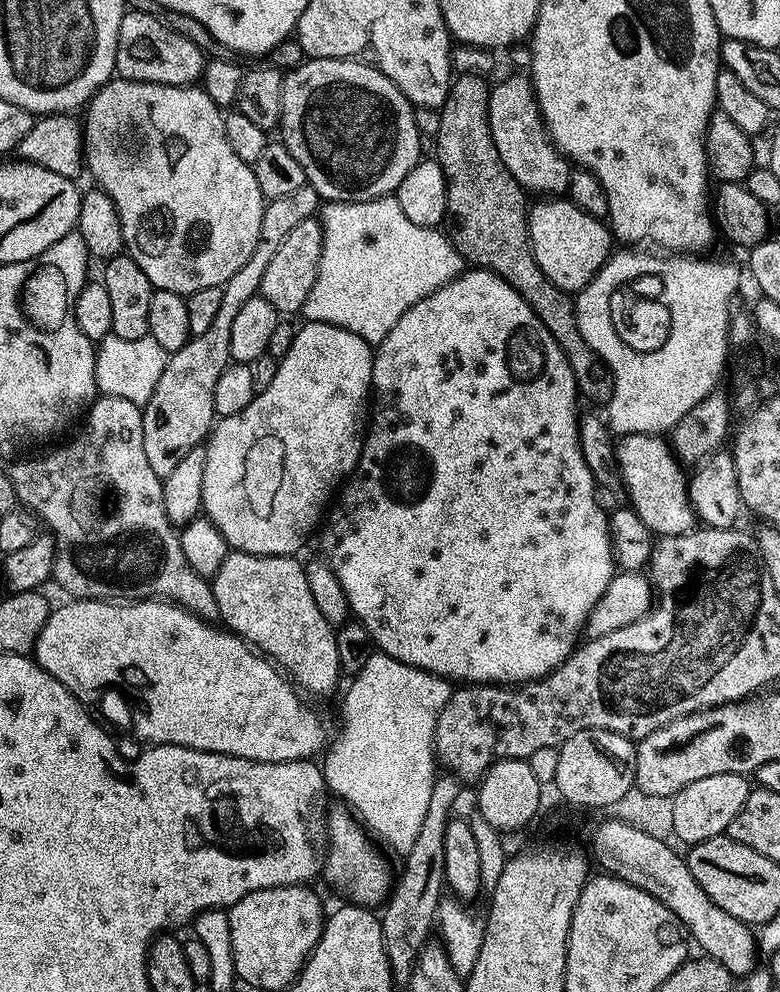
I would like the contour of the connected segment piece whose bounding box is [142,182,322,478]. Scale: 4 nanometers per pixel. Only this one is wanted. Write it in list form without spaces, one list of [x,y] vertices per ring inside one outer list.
[[[307,182],[298,190],[294,190],[294,194],[286,194],[284,198],[274,198],[267,201],[259,213],[260,237],[256,239],[253,254],[251,254],[249,261],[223,284],[222,303],[210,330],[206,330],[206,334],[193,336],[186,342],[186,346],[182,346],[182,350],[173,352],[167,357],[162,376],[159,378],[150,400],[142,407],[144,413],[142,418],[142,450],[146,450],[146,462],[150,462],[150,470],[154,470],[156,476],[161,478],[169,476],[178,467],[178,462],[182,462],[182,458],[186,458],[186,454],[190,454],[190,450],[201,447],[209,439],[214,428],[214,421],[217,419],[214,410],[214,386],[217,384],[222,370],[226,370],[226,366],[232,360],[230,326],[234,326],[234,318],[238,315],[238,310],[242,310],[242,306],[246,306],[246,302],[250,302],[250,298],[259,293],[262,273],[266,271],[270,258],[274,258],[274,250],[278,250],[278,246],[282,246],[282,238],[286,238],[286,234],[290,234],[290,230],[294,230],[294,226],[298,226],[298,222],[306,222],[306,218],[316,216],[321,204],[319,194]]]

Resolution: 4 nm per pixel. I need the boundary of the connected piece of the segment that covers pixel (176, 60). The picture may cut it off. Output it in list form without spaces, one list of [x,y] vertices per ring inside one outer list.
[[[135,10],[125,11],[118,26],[115,75],[121,80],[137,80],[151,84],[179,84],[192,86],[204,75],[206,53],[194,46],[190,38],[182,38],[170,26],[158,22],[150,14]]]

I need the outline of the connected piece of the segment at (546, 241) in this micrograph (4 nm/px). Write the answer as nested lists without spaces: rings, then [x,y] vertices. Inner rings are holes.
[[[544,198],[541,204],[533,203],[528,214],[528,243],[532,246],[532,256],[538,262],[542,274],[554,282],[563,292],[581,292],[604,265],[614,244],[609,225],[601,217],[586,214],[567,198]]]

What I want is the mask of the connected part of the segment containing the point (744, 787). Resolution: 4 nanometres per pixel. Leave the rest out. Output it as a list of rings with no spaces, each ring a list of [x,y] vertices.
[[[731,772],[730,774],[710,774],[710,778],[698,778],[698,782],[690,782],[690,786],[686,786],[674,797],[673,802],[673,834],[677,841],[681,840],[685,846],[693,846],[702,843],[706,839],[715,836],[723,836],[727,833],[730,822],[734,822],[734,818],[742,810],[742,806],[746,802],[750,791],[749,777],[739,772]]]

